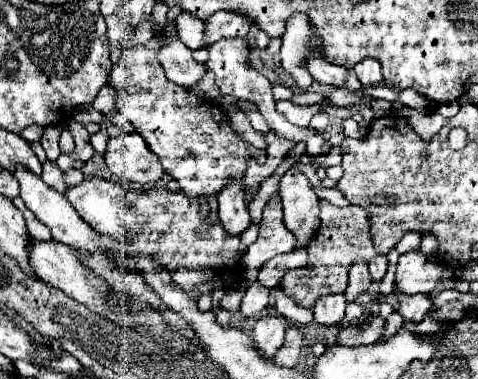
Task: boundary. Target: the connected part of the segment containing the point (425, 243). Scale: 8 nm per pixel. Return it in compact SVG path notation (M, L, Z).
M430 233L421 234L420 250L425 255L431 257L436 256L438 248L438 242L434 235Z

